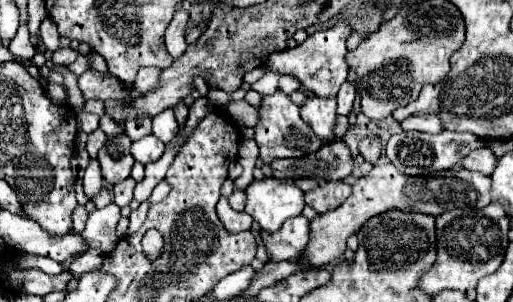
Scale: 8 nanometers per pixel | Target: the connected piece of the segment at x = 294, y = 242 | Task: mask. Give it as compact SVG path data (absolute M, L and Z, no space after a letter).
M303 215L287 219L277 233L263 233L263 241L271 261L295 259L309 243L309 219Z

